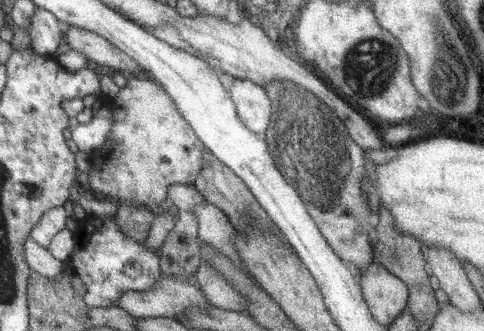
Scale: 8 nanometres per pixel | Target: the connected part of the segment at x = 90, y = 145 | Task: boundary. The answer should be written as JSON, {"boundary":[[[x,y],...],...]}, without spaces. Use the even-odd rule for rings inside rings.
{"boundary":[[[98,98],[91,110],[93,117],[88,124],[79,123],[71,128],[72,140],[77,144],[78,150],[86,153],[102,146],[112,130],[112,109],[106,103],[100,103]]]}

